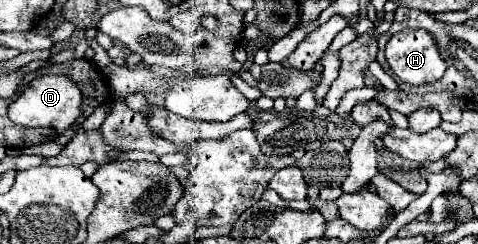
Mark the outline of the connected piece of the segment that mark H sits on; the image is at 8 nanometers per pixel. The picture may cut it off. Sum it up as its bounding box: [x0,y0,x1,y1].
[385,29,446,85]

